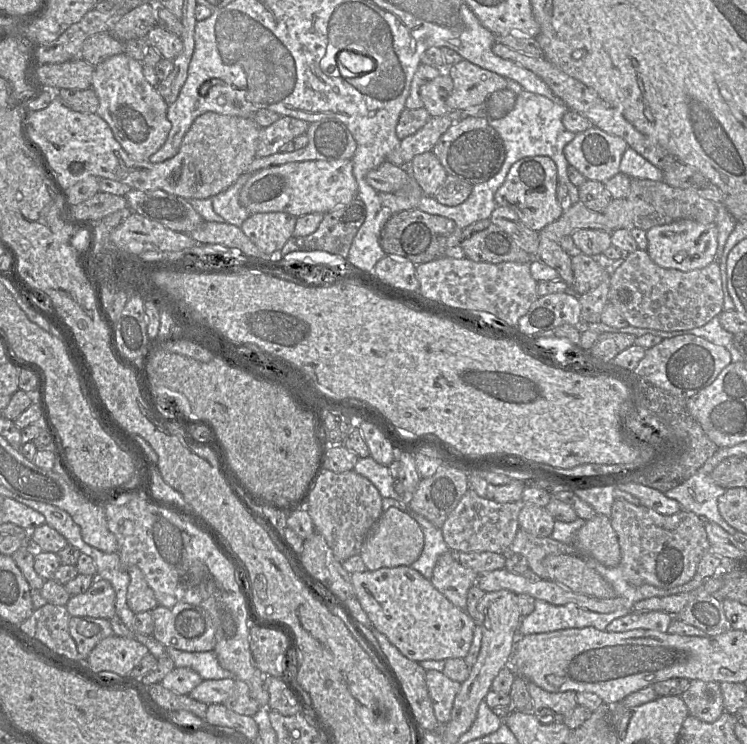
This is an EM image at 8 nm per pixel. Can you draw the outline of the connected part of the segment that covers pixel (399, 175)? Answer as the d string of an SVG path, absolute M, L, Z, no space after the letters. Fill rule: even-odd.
M384 161L367 173L366 181L377 192L395 193L405 187L410 177L408 167L400 167Z

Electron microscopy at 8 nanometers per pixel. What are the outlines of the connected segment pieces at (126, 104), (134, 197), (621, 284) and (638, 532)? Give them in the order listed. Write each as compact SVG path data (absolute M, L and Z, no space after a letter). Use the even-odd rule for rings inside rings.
M125 53L111 56L95 66L92 75L92 86L95 91L99 106L96 114L110 127L115 139L124 151L134 160L148 161L150 156L157 152L166 142L171 130L171 123L167 118L168 104L151 86L143 75L143 64Z
M131 189L124 197L132 212L175 232L189 234L204 222L188 199L164 190Z
M637 249L624 255L622 265L611 273L608 302L629 325L666 332L688 330L704 326L723 311L724 295L718 262L683 272L658 266L646 250Z
M615 499L609 519L620 546L619 566L633 586L649 584L669 589L685 584L696 574L701 558L711 551L704 520L690 511L681 509L672 515L662 515L641 504Z

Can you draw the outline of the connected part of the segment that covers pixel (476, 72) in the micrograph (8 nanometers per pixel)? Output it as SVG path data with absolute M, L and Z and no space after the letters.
M464 59L448 66L445 71L453 82L452 93L446 100L450 110L484 105L491 93L507 86L505 77Z

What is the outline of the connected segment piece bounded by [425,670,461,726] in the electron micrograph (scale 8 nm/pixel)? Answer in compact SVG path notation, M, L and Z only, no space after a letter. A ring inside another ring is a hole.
M426 671L426 684L433 704L435 717L439 725L446 725L451 719L451 712L461 684L449 679L443 672Z

